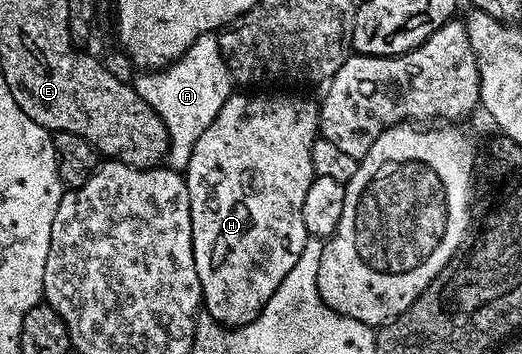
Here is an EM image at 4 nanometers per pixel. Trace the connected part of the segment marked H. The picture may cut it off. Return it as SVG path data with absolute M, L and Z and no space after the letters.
M232 94L220 106L220 114L212 118L212 126L196 138L192 158L185 170L186 185L188 186L188 198L190 199L190 213L192 214L192 246L194 247L194 265L196 274L200 278L202 287L202 302L207 315L214 321L227 328L241 328L242 325L252 322L264 310L268 298L276 294L276 286L284 282L288 270L296 266L296 258L304 254L304 246L308 239L304 230L304 194L308 194L308 186L314 181L312 170L312 150L315 140L319 139L318 130L318 109L319 105L302 96L238 96Z

